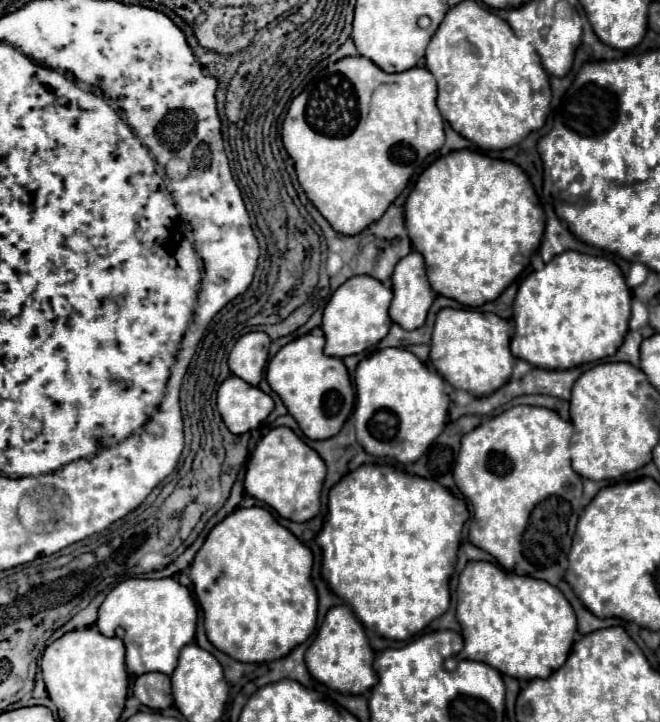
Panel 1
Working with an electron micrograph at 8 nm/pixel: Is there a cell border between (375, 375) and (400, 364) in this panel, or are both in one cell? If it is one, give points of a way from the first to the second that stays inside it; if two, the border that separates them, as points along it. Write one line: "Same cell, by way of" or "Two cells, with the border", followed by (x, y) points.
Same cell, by way of (392, 364)

